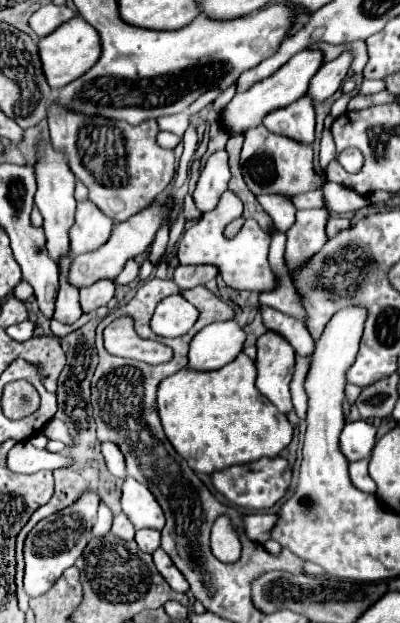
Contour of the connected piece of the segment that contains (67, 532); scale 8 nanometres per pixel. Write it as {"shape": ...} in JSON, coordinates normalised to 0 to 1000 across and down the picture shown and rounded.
{"shape":[[[205,790],[190,809],[170,812],[160,822],[135,825],[125,831],[110,831],[90,848],[70,857],[65,873],[60,873],[60,889],[65,889],[65,925],[60,925],[60,941],[75,957],[95,957],[120,950],[125,941],[155,925],[155,918],[195,899],[205,889],[210,876],[220,873],[220,857],[235,844],[240,835],[240,819],[245,819],[245,793],[240,790]]]}

